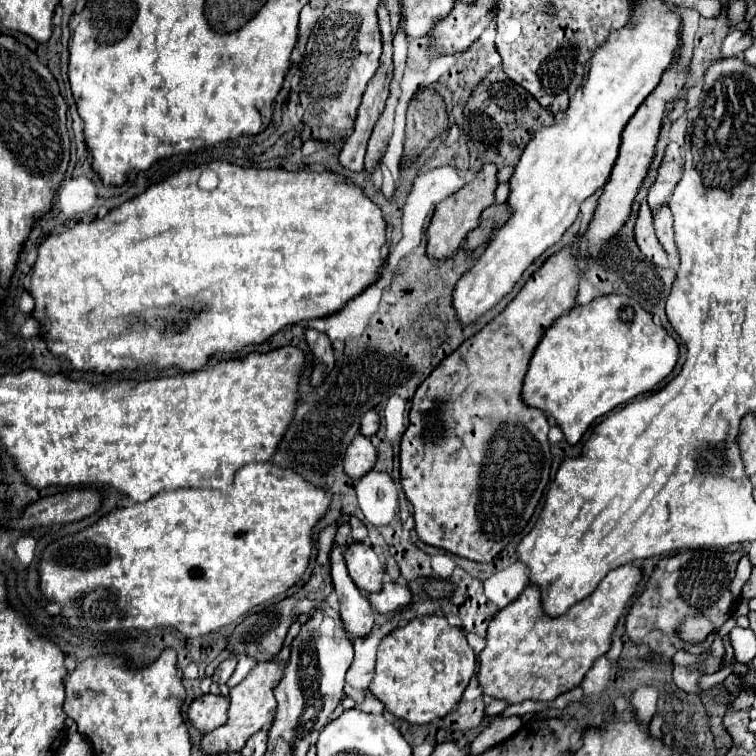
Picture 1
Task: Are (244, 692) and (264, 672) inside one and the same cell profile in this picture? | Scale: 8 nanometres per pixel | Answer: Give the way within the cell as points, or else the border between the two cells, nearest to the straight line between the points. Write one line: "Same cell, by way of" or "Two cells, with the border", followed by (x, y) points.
Same cell, by way of (252, 682)

